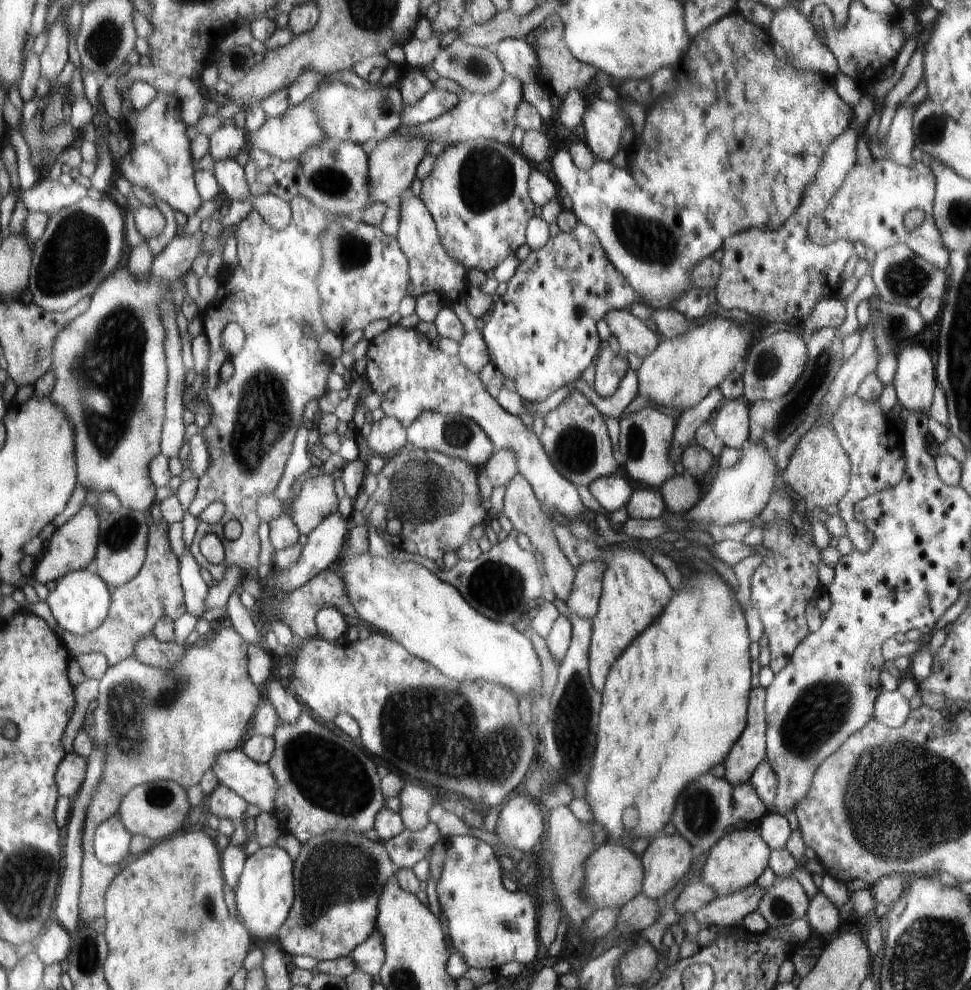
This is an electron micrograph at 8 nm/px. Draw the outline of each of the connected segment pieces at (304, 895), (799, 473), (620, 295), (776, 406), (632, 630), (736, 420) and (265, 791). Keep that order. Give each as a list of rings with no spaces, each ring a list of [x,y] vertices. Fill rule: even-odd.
[[[330,831],[324,835],[318,835],[302,844],[300,854],[298,854],[298,857],[294,861],[294,906],[290,909],[286,922],[278,930],[278,940],[282,946],[283,953],[290,958],[296,955],[312,956],[318,961],[341,959],[352,954],[376,930],[377,916],[380,914],[381,892],[384,891],[391,876],[392,860],[389,857],[388,850],[382,846],[382,842],[370,842],[368,838],[365,838],[364,834],[359,835],[358,833],[351,833],[350,831],[345,831],[344,833],[342,831]]]
[[[818,420],[801,438],[788,460],[788,465],[780,472],[780,478],[788,489],[794,490],[803,498],[808,511],[816,512],[825,510],[830,504],[838,505],[841,502],[850,486],[850,473],[848,455],[844,452],[837,433],[833,431],[831,422]]]
[[[579,222],[569,233],[559,232],[551,236],[543,249],[531,250],[508,281],[508,290],[502,299],[493,302],[490,320],[484,323],[481,334],[488,345],[490,361],[504,377],[514,380],[523,400],[542,402],[558,388],[576,382],[596,358],[600,348],[596,330],[598,320],[602,320],[610,310],[629,310],[634,301],[639,301],[637,292],[614,268],[597,233],[589,225]]]
[[[838,327],[818,329],[808,338],[806,346],[809,360],[793,390],[774,402],[756,402],[750,407],[750,442],[753,445],[760,444],[771,453],[775,452],[780,442],[784,442],[804,424],[810,412],[821,405],[842,364],[842,334],[838,332]]]
[[[612,548],[602,559],[605,562],[605,576],[599,611],[593,618],[593,631],[589,644],[589,675],[593,687],[600,693],[605,690],[605,682],[614,662],[632,644],[632,640],[642,634],[654,620],[662,614],[664,606],[673,600],[668,580],[644,553],[629,552]]]
[[[742,398],[723,400],[711,423],[724,447],[742,449],[742,444],[748,440],[748,408]]]
[[[238,747],[231,751],[221,752],[218,755],[213,769],[222,785],[234,789],[248,804],[258,806],[262,813],[272,813],[276,806],[277,781],[268,765],[258,764],[246,756],[244,750]]]

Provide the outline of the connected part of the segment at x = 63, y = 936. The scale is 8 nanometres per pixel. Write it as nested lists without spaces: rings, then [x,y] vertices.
[[[56,919],[36,945],[37,953],[49,967],[69,960],[74,941],[70,938],[67,928],[60,925]]]

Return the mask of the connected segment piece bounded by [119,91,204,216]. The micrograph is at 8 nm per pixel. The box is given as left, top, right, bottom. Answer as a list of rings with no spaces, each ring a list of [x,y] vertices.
[[[159,91],[150,106],[142,110],[136,109],[132,136],[133,151],[131,156],[126,156],[121,162],[119,174],[169,202],[185,215],[199,214],[204,200],[195,177],[197,160],[193,155],[193,140],[188,138],[188,126],[184,122],[180,98],[175,93]]]

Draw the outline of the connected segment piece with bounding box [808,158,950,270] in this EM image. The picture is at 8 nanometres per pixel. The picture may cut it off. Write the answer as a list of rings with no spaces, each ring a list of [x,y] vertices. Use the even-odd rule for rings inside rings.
[[[886,158],[873,159],[868,164],[855,164],[826,210],[809,223],[809,236],[818,245],[828,245],[838,239],[862,242],[876,253],[902,243],[935,267],[947,270],[950,251],[933,215],[936,184],[932,169],[924,161],[915,161],[912,167],[898,166]],[[913,208],[922,210],[925,218],[920,226],[908,231],[903,226],[903,216]]]

